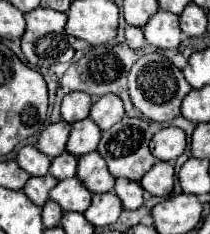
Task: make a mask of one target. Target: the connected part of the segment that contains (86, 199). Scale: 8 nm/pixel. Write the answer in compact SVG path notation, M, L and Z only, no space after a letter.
M67 178L63 182L59 182L51 192L49 198L55 200L65 212L85 212L87 204L91 204L91 192L87 190L87 186L77 178Z

